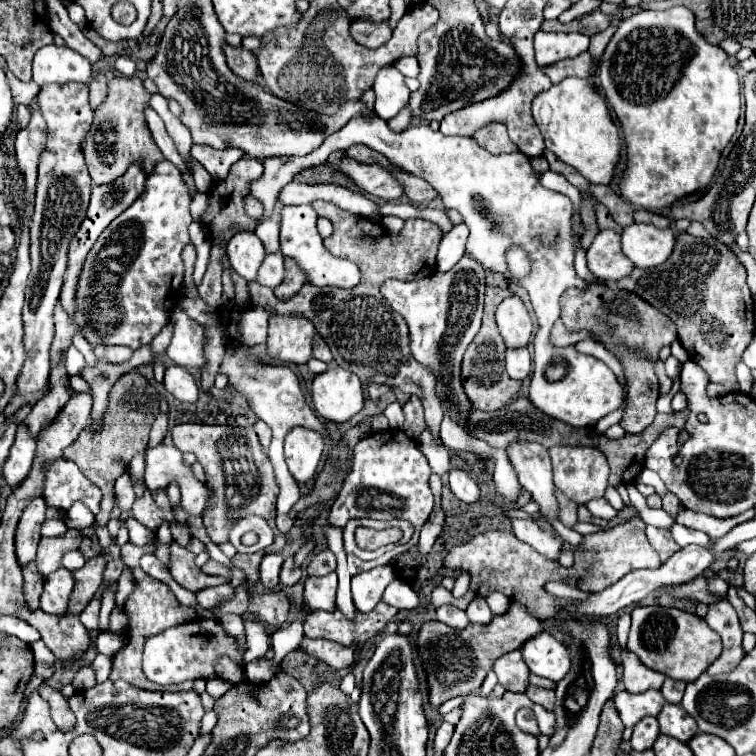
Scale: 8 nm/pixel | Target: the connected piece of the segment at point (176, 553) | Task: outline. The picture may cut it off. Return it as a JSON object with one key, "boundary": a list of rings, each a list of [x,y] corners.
{"boundary":[[[179,543],[171,545],[171,575],[175,577],[175,581],[181,587],[185,587],[191,593],[229,583],[229,579],[225,579],[225,577],[203,575],[201,569],[195,567],[195,555],[191,551],[187,551],[185,547],[181,547]]]}

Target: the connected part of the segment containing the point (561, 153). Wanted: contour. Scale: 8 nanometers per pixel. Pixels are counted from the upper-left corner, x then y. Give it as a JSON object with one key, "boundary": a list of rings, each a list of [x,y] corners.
{"boundary":[[[569,77],[537,95],[533,101],[533,117],[547,149],[553,151],[563,163],[577,169],[589,183],[611,183],[613,171],[621,157],[621,139],[603,95],[597,93],[587,79]]]}

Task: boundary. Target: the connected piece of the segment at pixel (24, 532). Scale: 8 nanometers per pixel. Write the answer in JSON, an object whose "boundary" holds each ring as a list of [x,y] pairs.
{"boundary":[[[35,497],[21,513],[17,531],[15,531],[15,555],[21,567],[31,563],[39,545],[39,529],[45,521],[45,501],[43,497]]]}

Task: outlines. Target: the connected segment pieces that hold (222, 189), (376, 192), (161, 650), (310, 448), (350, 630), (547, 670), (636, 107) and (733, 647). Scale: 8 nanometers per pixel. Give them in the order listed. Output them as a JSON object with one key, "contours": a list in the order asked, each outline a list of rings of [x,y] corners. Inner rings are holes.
{"contours":[[[[245,157],[245,159],[237,161],[237,163],[233,163],[227,179],[217,181],[215,185],[209,187],[209,191],[207,191],[207,195],[209,195],[209,207],[207,207],[207,211],[201,215],[201,223],[207,225],[207,229],[211,231],[213,243],[223,245],[223,233],[225,233],[227,229],[255,231],[257,221],[245,213],[245,209],[243,209],[243,199],[249,195],[249,185],[251,185],[253,181],[257,181],[261,175],[263,175],[263,163],[261,163],[259,159]],[[215,197],[219,197],[221,201],[217,203]]],[[[343,155],[339,159],[337,171],[347,175],[363,193],[369,193],[377,199],[397,201],[403,195],[401,185],[393,179],[393,173],[389,173],[381,165],[365,165],[353,157],[349,159],[347,155]]],[[[189,621],[185,625],[177,625],[173,629],[165,629],[159,635],[153,635],[143,645],[143,673],[149,681],[159,685],[183,683],[185,679],[213,679],[215,673],[215,659],[219,655],[227,655],[241,665],[243,653],[237,649],[231,637],[225,635],[219,621]]],[[[293,429],[285,439],[285,455],[287,467],[295,481],[307,483],[315,477],[319,459],[323,453],[323,437],[317,431]]],[[[385,601],[377,603],[371,613],[357,611],[353,619],[347,619],[337,607],[335,611],[317,609],[309,613],[305,621],[305,635],[337,641],[345,647],[357,647],[359,651],[369,637],[377,635],[389,621],[395,619],[397,611],[397,607],[391,607]]],[[[545,631],[525,643],[525,647],[521,647],[521,653],[535,675],[551,679],[555,683],[561,681],[571,669],[569,649]]],[[[677,5],[677,7],[665,9],[665,11],[639,11],[639,13],[631,15],[629,19],[623,19],[621,25],[617,27],[615,35],[611,37],[603,57],[601,57],[599,83],[601,83],[603,91],[605,91],[605,97],[607,97],[609,105],[613,107],[613,111],[619,117],[619,123],[621,123],[623,133],[625,133],[625,143],[629,147],[629,165],[627,165],[627,171],[625,171],[625,175],[621,179],[621,195],[623,195],[623,199],[627,199],[635,207],[643,207],[643,209],[655,211],[655,209],[671,207],[677,199],[681,199],[685,195],[691,195],[695,191],[703,191],[707,187],[707,183],[711,181],[715,169],[717,169],[721,151],[725,149],[725,145],[729,143],[729,139],[733,137],[733,133],[737,129],[739,111],[741,111],[741,87],[739,87],[741,83],[739,83],[737,71],[729,63],[729,55],[719,45],[707,43],[703,39],[703,35],[695,29],[695,15],[687,7]]],[[[713,603],[713,605],[709,605],[709,613],[707,613],[705,621],[723,639],[723,653],[707,669],[707,673],[717,675],[717,673],[733,671],[733,667],[737,667],[737,661],[745,655],[743,647],[741,647],[743,631],[739,627],[739,617],[737,617],[735,609],[729,603]]]]}

